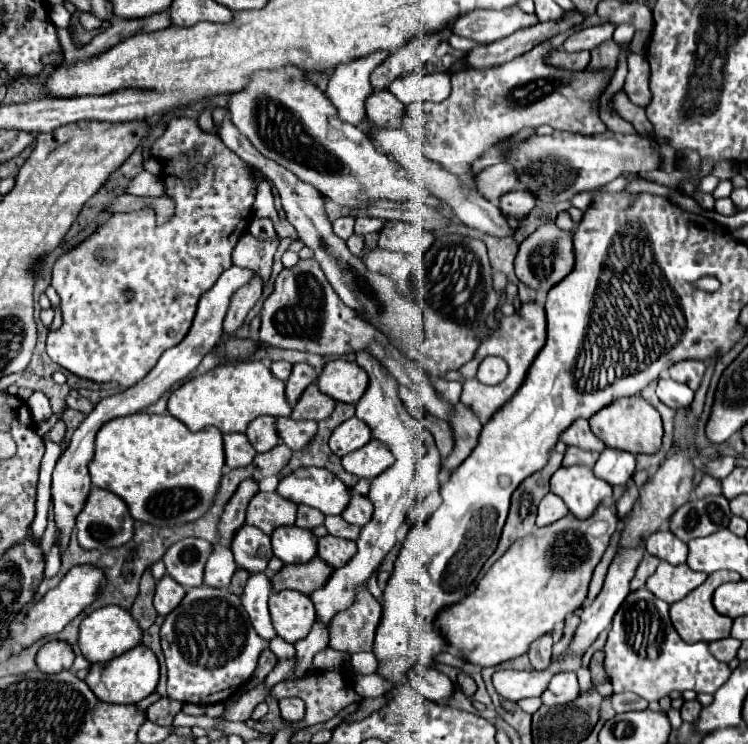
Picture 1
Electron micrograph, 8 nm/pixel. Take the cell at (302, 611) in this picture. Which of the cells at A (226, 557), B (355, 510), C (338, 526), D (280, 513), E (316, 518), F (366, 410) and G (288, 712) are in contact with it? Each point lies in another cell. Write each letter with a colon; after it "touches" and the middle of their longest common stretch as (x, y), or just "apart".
A: apart
B: apart
C: apart
D: apart
E: apart
F: touches (313, 606)
G: apart

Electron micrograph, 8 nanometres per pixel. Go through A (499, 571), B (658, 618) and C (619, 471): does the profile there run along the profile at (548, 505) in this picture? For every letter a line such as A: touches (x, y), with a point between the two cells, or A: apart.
A: touches (552, 523)
B: apart
C: apart

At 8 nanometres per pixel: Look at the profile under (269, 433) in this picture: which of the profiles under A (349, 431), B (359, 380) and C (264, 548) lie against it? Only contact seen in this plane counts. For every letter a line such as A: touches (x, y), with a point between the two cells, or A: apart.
A: apart
B: apart
C: apart

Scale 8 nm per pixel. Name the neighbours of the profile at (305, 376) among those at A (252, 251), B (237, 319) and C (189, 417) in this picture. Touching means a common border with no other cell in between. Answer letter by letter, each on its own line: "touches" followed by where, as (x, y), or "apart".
A: apart
B: apart
C: touches (285, 396)

